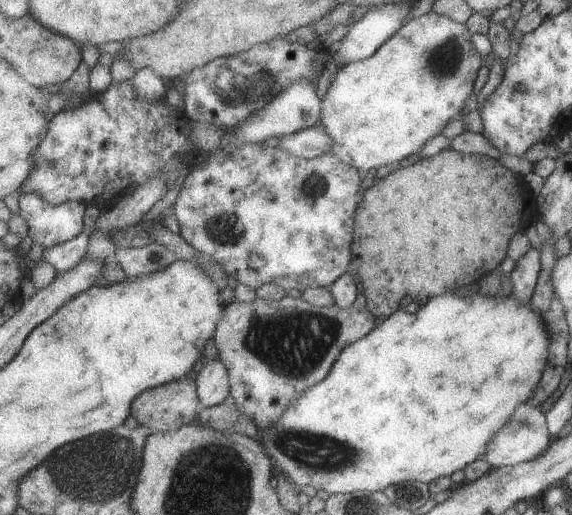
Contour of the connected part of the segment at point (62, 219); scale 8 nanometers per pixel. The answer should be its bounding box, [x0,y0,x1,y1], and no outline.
[19,191,91,249]

